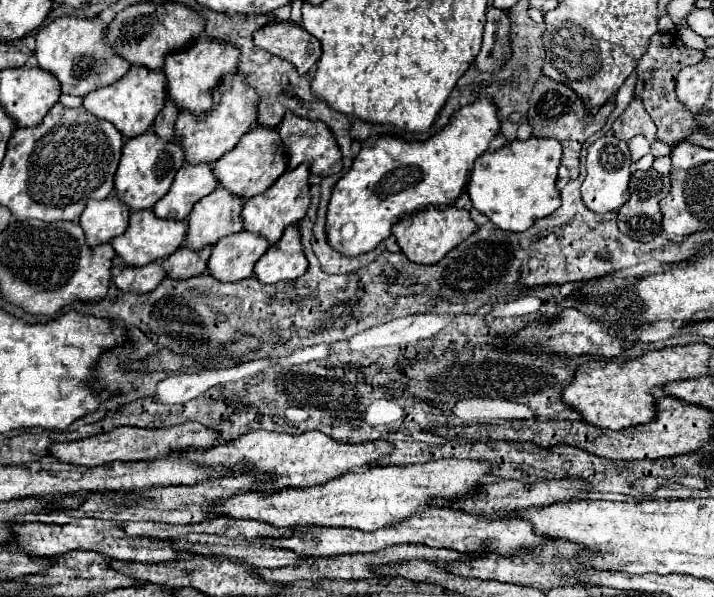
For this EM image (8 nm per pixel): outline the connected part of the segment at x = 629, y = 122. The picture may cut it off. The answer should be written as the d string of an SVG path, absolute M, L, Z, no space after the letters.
M632 99L630 105L624 109L624 113L614 121L614 135L618 139L632 139L634 135L644 135L648 141L654 141L656 137L656 125L652 123L650 115L644 111L644 105L640 99Z

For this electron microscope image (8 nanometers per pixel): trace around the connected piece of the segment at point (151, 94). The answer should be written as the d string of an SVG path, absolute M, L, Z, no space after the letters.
M130 67L128 73L114 85L96 89L84 97L84 109L92 115L110 121L124 139L132 139L152 127L156 115L166 101L166 75L162 71L150 71L146 67Z

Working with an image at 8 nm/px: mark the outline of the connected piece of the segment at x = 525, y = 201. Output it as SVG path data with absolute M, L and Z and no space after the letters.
M536 137L526 141L516 139L498 151L486 151L476 161L466 187L472 205L504 231L516 233L532 227L536 219L542 219L560 207L560 193L556 189L560 157L562 149L556 139Z

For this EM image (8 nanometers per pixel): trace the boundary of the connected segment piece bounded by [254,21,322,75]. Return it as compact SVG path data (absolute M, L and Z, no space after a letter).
M292 21L264 25L254 33L256 47L288 59L300 75L306 75L320 59L320 41Z

